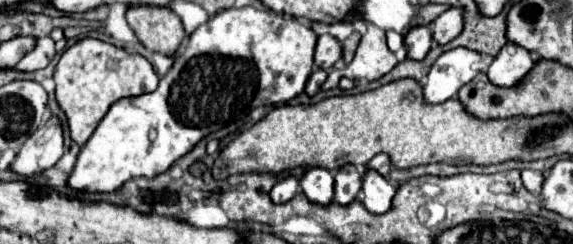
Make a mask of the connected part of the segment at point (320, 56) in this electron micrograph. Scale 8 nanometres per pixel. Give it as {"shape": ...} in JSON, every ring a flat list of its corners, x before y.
{"shape":[[329,34,319,36,317,48,315,48,315,64,317,64,321,70,329,70,329,68,333,68,341,58,343,58,343,48,341,48,339,40,335,40,335,38,329,36]]}

